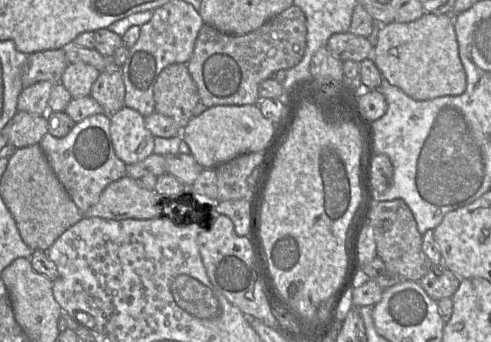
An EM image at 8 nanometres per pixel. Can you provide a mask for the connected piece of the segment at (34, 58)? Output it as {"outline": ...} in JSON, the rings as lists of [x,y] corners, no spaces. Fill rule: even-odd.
{"outline":[[[63,49],[39,51],[28,55],[26,72],[22,76],[24,88],[39,81],[60,83],[62,74],[70,63]]]}

